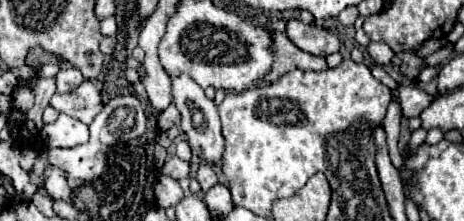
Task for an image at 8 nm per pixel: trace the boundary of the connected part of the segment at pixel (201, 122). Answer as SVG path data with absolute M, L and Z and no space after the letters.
M182 74L182 76L174 76L170 78L172 82L172 100L182 114L192 114L192 116L182 116L182 130L188 136L188 144L192 146L192 150L198 152L198 156L208 162L208 164L222 164L222 150L224 150L224 138L220 132L220 118L218 118L218 108L214 104L214 100L206 98L204 90L190 80L190 76Z

